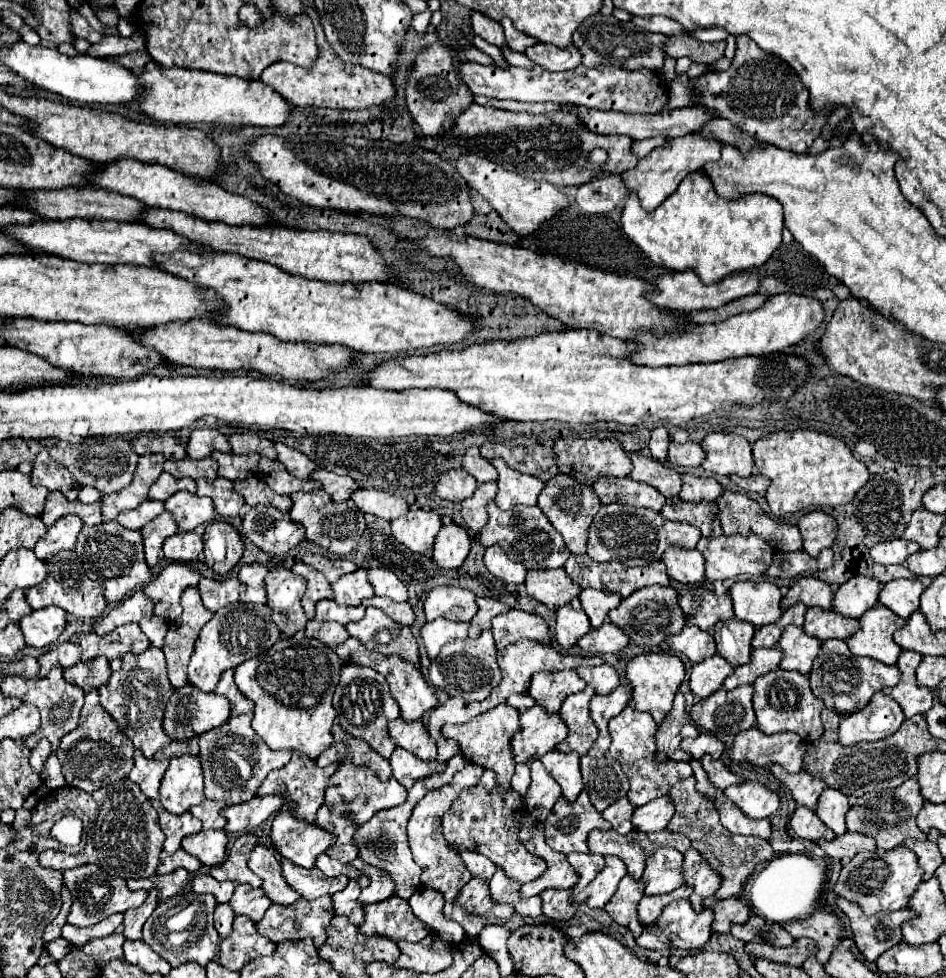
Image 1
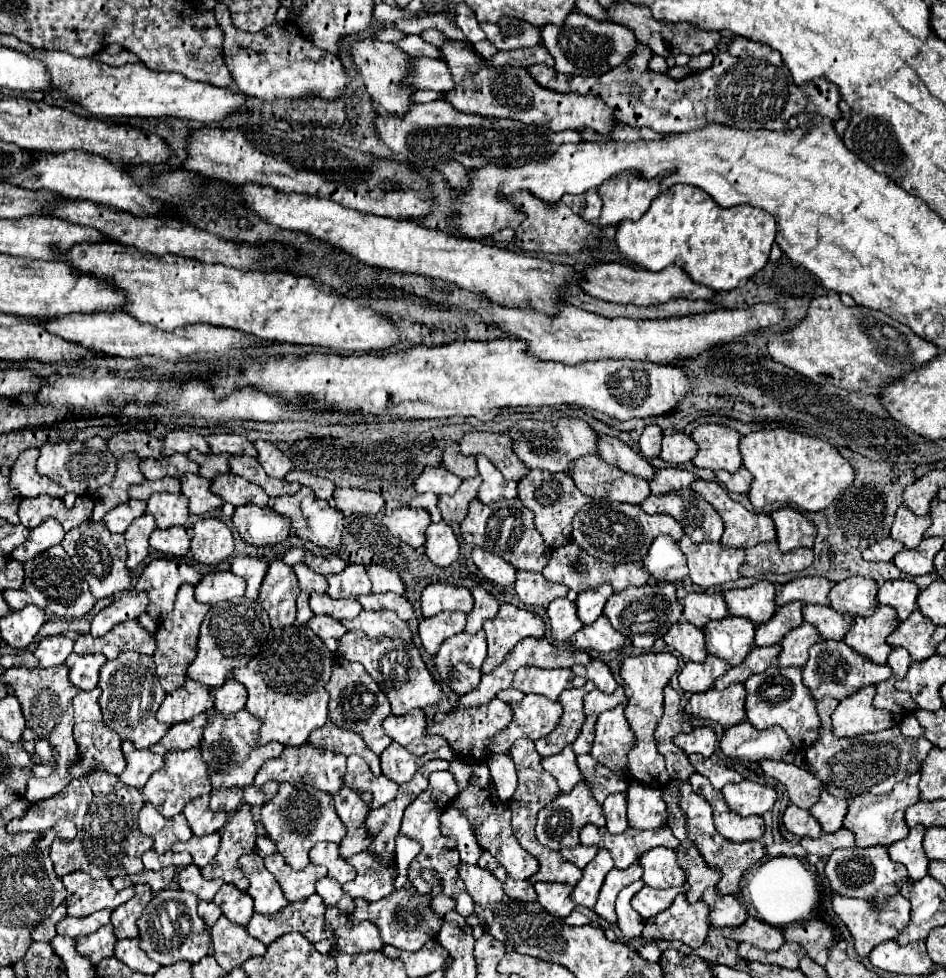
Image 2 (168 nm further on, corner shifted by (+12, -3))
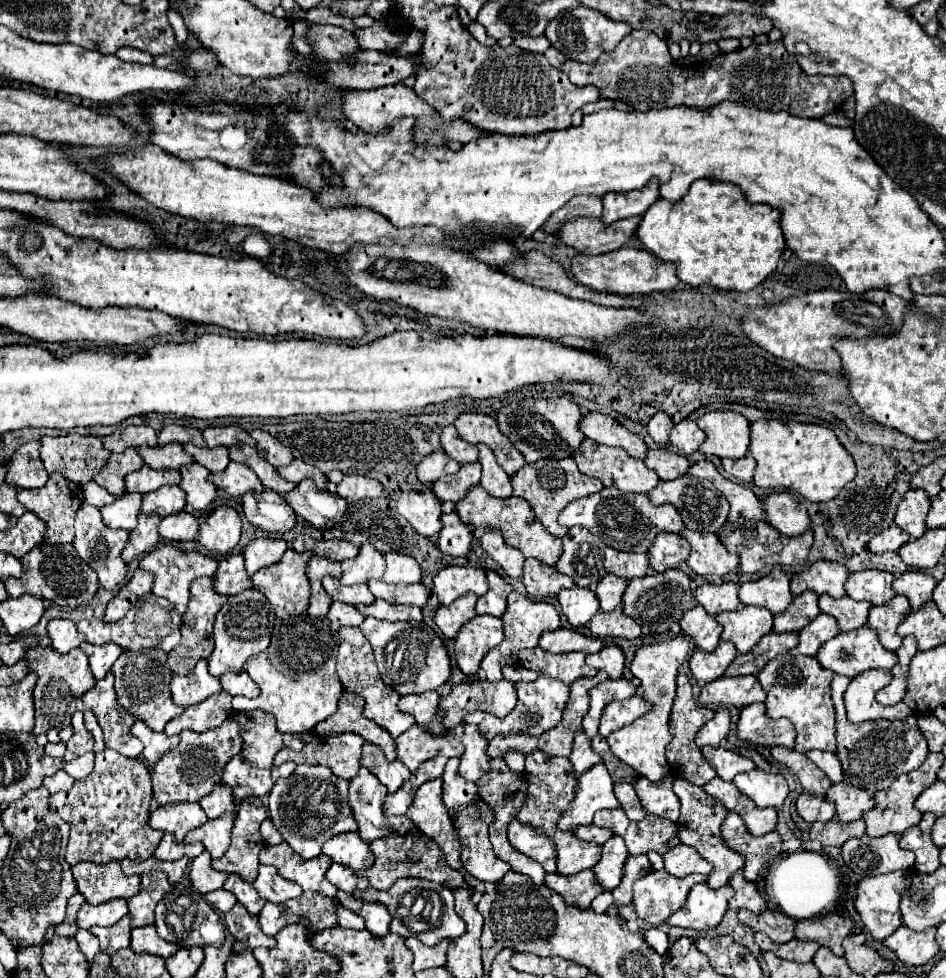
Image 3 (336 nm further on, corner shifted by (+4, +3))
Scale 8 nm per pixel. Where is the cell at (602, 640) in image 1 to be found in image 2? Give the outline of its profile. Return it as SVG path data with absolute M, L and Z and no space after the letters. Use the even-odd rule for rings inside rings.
M604 615L598 617L592 625L582 627L582 629L572 637L572 645L574 645L578 651L608 653L608 651L612 651L612 649L620 649L622 643L624 643L624 635L618 633Z

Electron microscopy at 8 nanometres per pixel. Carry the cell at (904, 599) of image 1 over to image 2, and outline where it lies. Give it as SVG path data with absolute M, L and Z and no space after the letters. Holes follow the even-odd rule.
M908 579L886 581L878 589L878 603L894 607L896 613L898 613L898 619L904 621L916 609L916 595L918 595L918 591L920 589Z

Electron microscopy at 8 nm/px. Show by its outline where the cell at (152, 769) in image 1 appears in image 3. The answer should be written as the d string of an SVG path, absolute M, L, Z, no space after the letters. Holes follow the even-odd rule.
M136 721L132 725L132 735L138 737L144 743L144 751L142 751L142 759L154 767L154 763L158 761L158 757L162 757L162 753L174 749L174 745L178 745L180 735L172 735L168 737L166 733L156 733L152 729L148 729L144 725L144 721Z

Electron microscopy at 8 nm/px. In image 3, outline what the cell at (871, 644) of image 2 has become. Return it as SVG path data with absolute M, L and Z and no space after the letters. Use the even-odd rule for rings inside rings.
M894 595L888 603L870 607L868 625L878 633L878 639L886 649L896 651L900 647L902 637L896 633L896 627L910 611L910 603L904 595Z

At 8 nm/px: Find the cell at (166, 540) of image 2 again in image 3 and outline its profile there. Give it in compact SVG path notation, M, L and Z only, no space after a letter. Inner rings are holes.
M186 511L168 515L160 521L158 533L166 541L192 541L198 533L198 519Z

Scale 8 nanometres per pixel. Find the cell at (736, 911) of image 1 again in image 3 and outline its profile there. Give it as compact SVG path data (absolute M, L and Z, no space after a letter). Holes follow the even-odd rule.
M738 869L730 877L730 885L734 889L734 897L730 899L730 909L742 909L742 907L746 907L752 913L762 913L762 909L766 909L764 895L756 887L756 883L744 879L744 871L742 869Z

